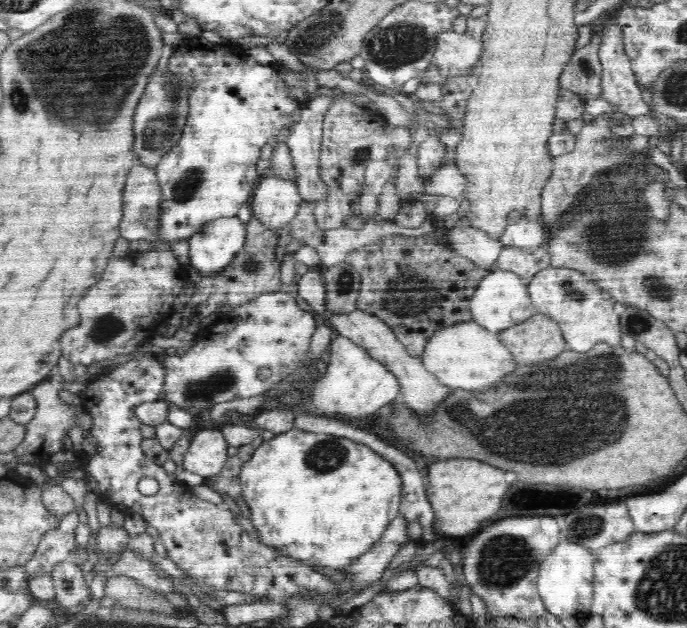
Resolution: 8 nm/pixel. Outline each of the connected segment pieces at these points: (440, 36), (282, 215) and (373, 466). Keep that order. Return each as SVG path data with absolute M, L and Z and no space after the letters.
M452 29L439 32L435 37L433 64L438 66L442 81L467 75L478 66L483 53L480 39Z
M267 173L254 189L252 212L262 225L278 230L296 218L302 197L294 179Z
M298 428L263 441L242 466L240 484L260 542L304 565L328 566L334 570L351 565L368 552L398 516L402 502L400 473L380 454L349 438Z

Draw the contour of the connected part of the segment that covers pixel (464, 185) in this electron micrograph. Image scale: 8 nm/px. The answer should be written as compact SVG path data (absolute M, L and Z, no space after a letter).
M456 164L442 165L430 178L424 179L424 195L448 196L461 201L468 192L468 178L462 175Z

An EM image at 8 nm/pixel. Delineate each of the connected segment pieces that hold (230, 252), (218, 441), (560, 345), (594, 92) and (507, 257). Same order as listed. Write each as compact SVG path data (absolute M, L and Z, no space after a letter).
M236 217L217 218L203 226L200 233L189 238L189 262L201 276L215 275L231 264L235 254L244 247L247 231L244 223Z
M220 428L198 431L192 437L188 452L183 456L182 466L205 479L214 477L228 460L228 447L228 441Z
M536 313L496 335L518 365L551 361L566 350L559 324L551 316L542 313Z
M595 29L589 44L574 51L559 78L562 90L572 91L584 100L601 98L603 68L598 56L600 43L600 31Z
M504 245L495 265L498 265L498 269L518 275L528 284L536 273L551 266L551 256L546 246L526 251Z

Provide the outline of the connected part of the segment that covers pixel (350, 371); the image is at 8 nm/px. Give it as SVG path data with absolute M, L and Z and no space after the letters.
M338 335L330 343L329 362L326 372L314 382L316 388L312 389L310 402L304 402L305 408L335 418L372 420L380 409L398 401L400 384L396 376L349 338Z

